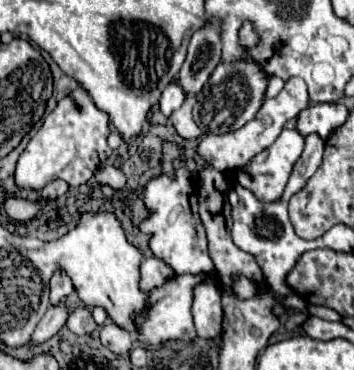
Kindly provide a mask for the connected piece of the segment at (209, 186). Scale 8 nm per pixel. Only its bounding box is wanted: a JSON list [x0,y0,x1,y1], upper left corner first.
[198,168,262,284]

